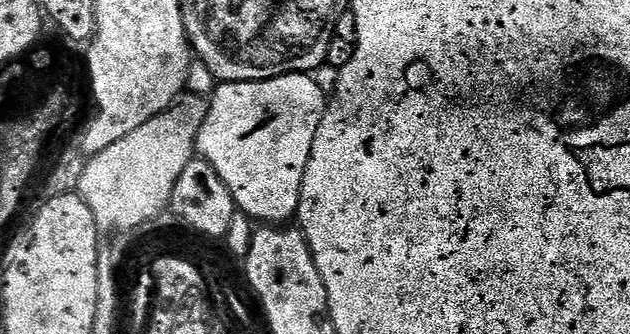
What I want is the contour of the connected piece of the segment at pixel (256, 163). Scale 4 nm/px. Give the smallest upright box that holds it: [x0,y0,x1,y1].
[197,72,329,226]

